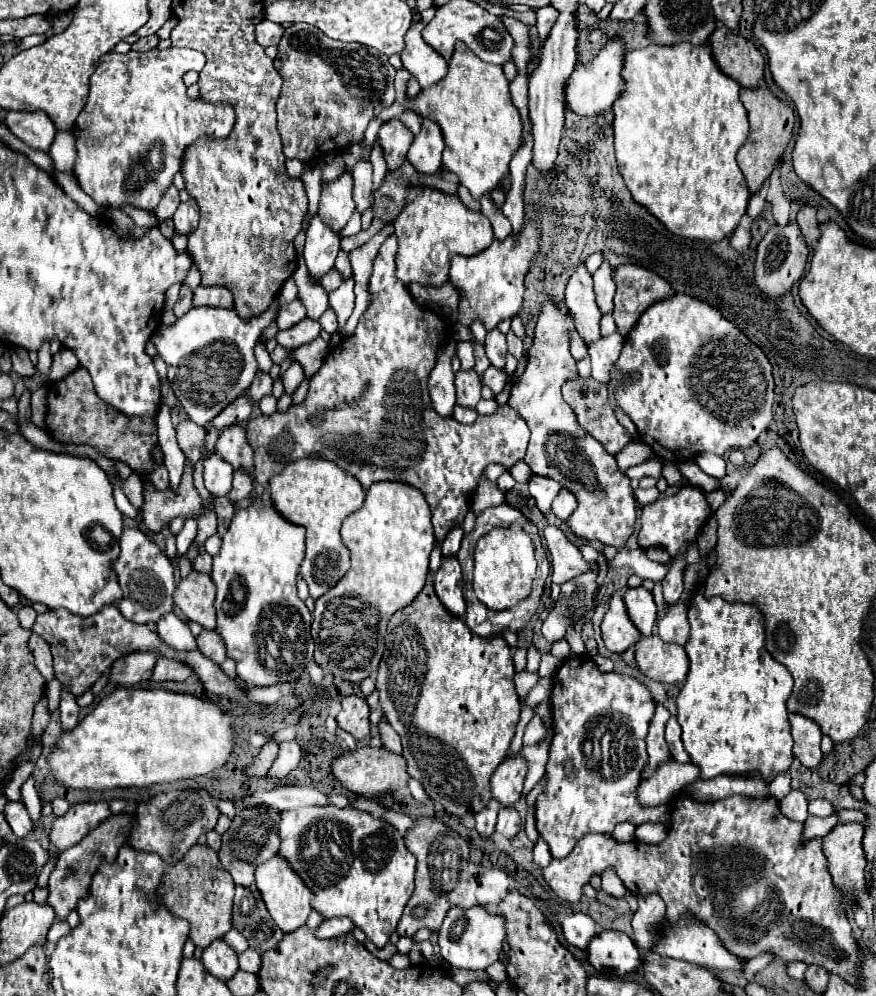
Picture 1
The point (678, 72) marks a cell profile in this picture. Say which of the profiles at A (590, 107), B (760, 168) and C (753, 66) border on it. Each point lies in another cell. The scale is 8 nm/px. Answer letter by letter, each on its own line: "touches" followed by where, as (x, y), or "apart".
A: touches (623, 80)
B: touches (744, 142)
C: touches (720, 68)

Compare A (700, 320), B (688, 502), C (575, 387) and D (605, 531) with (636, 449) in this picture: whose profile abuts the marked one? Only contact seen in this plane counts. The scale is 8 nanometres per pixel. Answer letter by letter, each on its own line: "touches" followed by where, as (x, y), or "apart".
A: touches (649, 446)
B: apart
C: touches (622, 448)
D: touches (617, 465)

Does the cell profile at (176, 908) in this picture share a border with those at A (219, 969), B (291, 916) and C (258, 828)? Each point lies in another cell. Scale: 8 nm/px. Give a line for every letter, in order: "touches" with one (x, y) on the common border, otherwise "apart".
A: touches (212, 941)
B: apart
C: touches (225, 869)

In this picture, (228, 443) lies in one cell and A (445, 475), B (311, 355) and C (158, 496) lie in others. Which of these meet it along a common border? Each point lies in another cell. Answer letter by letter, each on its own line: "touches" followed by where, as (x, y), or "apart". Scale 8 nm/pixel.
A: touches (250, 445)
B: apart
C: apart

